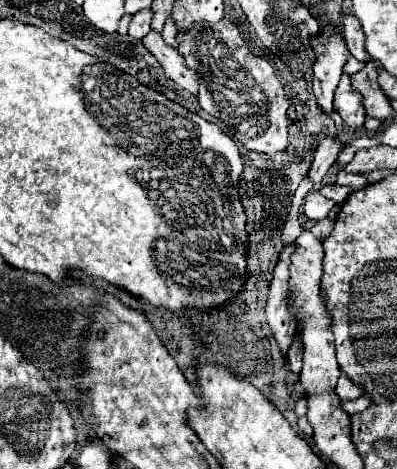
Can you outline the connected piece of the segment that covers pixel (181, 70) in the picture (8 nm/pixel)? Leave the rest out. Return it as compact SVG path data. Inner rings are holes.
M149 31L149 33L141 39L141 43L157 57L157 61L163 65L165 75L167 75L169 79L173 79L177 85L181 85L181 87L187 89L189 93L197 95L197 79L195 79L197 73L185 65L185 59L181 57L181 53L179 53L175 47L171 47L169 43L163 41L161 33Z

